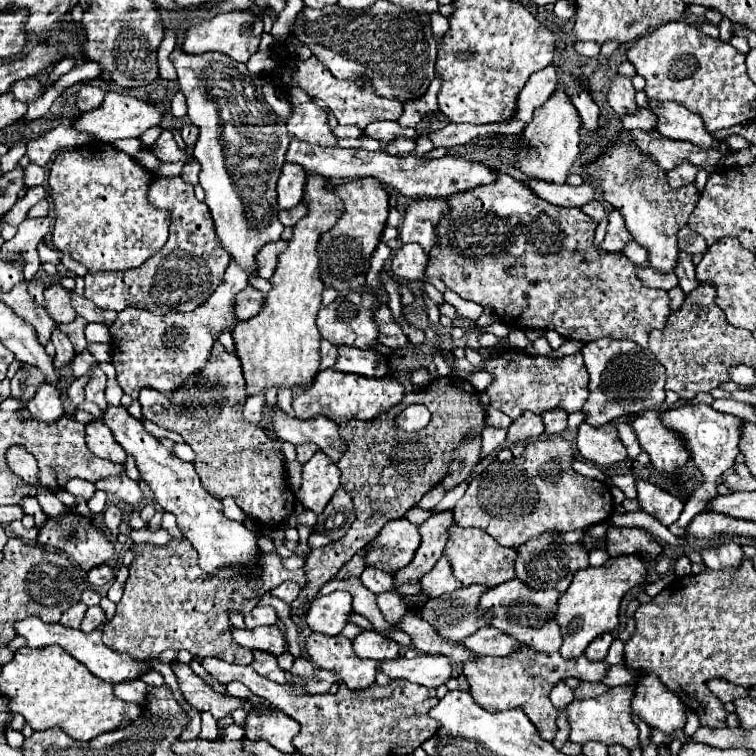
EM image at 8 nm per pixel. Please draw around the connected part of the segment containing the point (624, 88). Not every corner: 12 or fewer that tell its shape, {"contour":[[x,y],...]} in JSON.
{"contour":[[615,76],[607,94],[615,114],[639,110],[631,78]]}

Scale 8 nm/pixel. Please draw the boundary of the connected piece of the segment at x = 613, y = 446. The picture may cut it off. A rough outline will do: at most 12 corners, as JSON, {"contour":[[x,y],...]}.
{"contour":[[583,422],[577,450],[585,460],[609,466],[627,458],[613,424]]}

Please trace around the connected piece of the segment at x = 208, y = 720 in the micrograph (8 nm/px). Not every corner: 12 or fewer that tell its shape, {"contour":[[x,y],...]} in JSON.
{"contour":[[200,712],[199,738],[213,741],[219,729],[217,720],[209,712]]}

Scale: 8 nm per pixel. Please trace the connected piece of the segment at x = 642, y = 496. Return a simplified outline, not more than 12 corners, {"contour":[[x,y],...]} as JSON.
{"contour":[[637,480],[637,502],[665,526],[683,510],[677,498]]}

